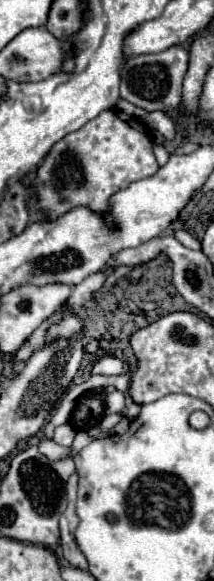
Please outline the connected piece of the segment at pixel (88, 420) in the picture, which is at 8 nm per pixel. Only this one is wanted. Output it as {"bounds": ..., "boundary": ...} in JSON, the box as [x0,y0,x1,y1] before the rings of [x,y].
{"bounds":[72,389,108,431],"boundary":[[[102,389],[102,391],[90,391],[90,393],[84,393],[78,401],[76,401],[76,407],[72,411],[72,427],[76,431],[88,431],[90,427],[98,425],[104,417],[104,399],[106,399],[108,391]]]}

